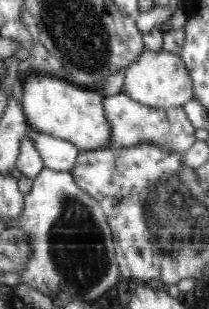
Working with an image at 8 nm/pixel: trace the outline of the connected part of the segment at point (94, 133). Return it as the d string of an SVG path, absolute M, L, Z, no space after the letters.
M29 72L19 80L23 84L21 106L29 129L66 139L81 152L112 148L110 119L107 119L99 92L42 73Z

